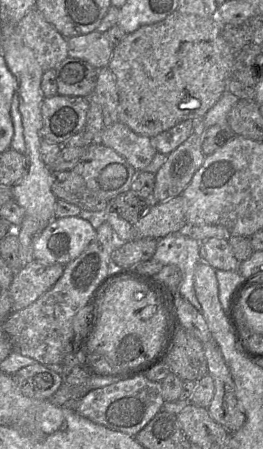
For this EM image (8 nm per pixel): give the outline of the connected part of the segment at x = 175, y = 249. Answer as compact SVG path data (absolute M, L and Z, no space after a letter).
M179 232L167 235L158 239L157 248L153 259L165 265L175 265L182 273L182 281L176 289L178 293L189 301L199 312L203 312L194 288L194 271L197 264L201 261L200 242L189 236L180 234Z

